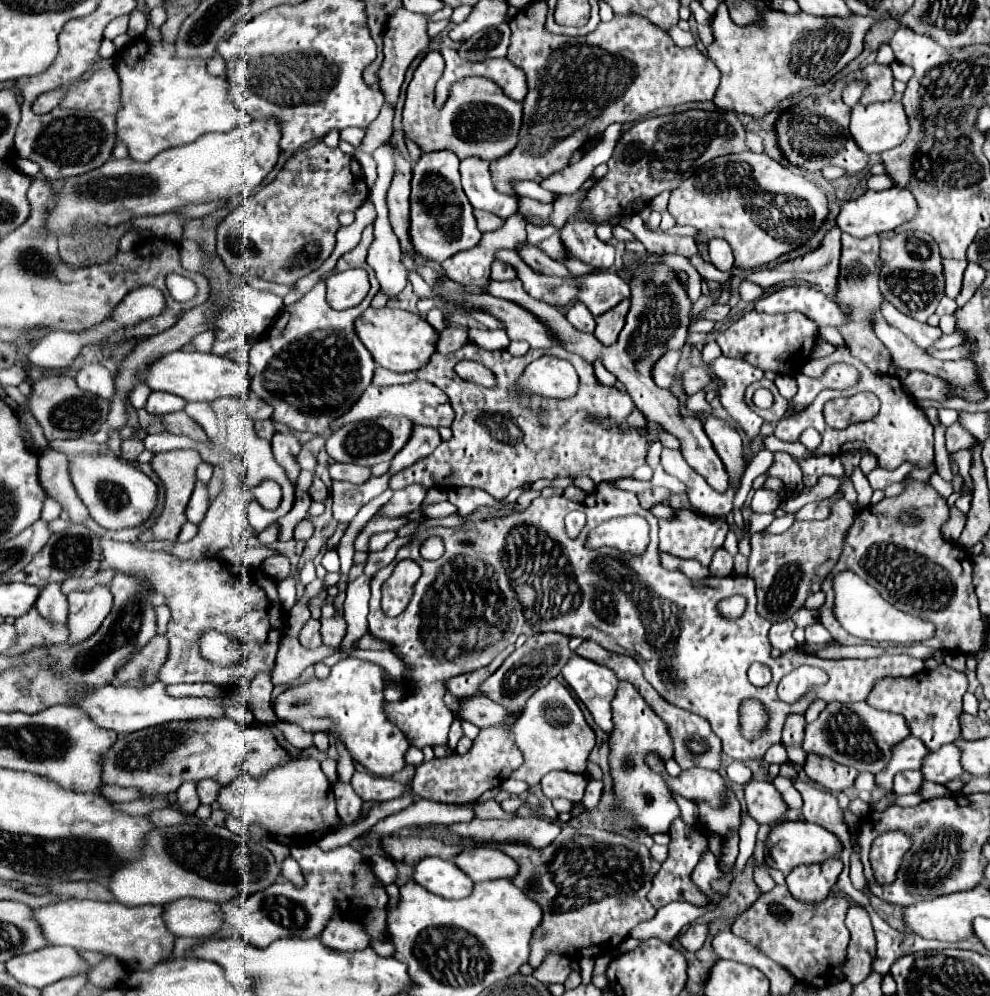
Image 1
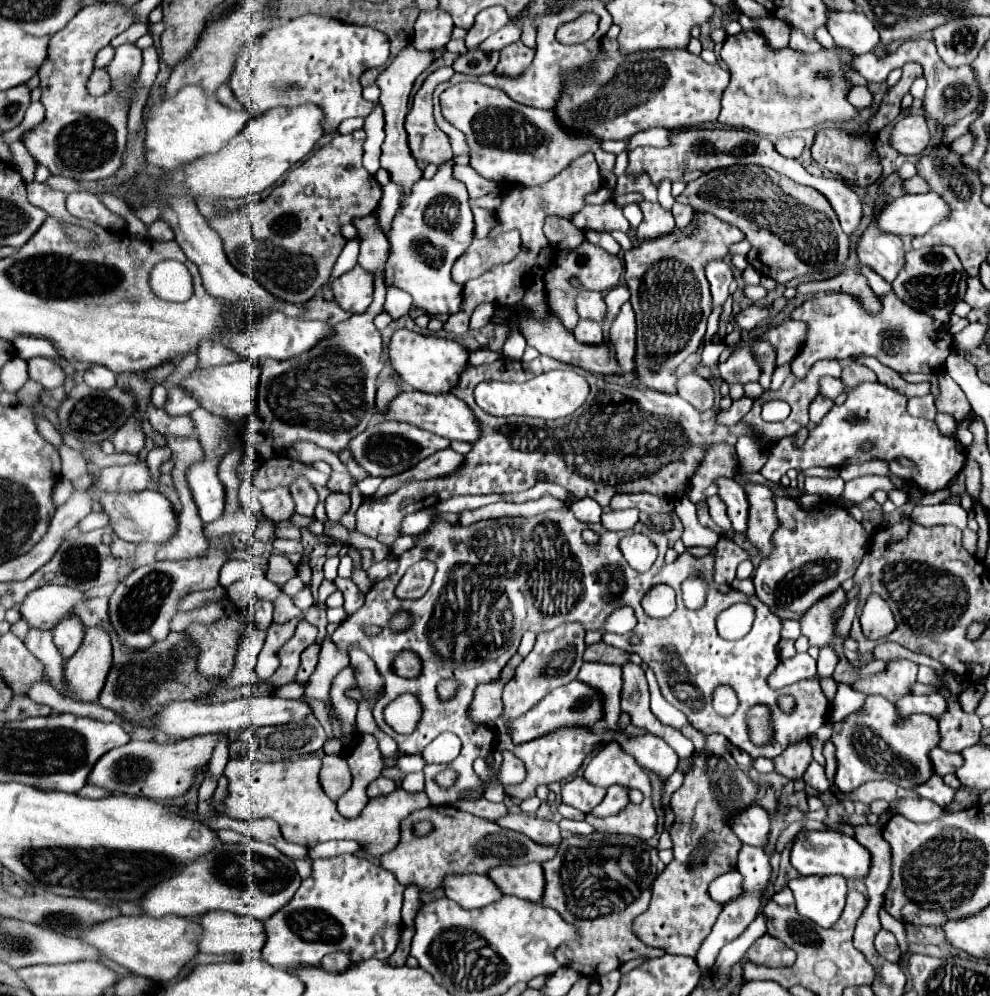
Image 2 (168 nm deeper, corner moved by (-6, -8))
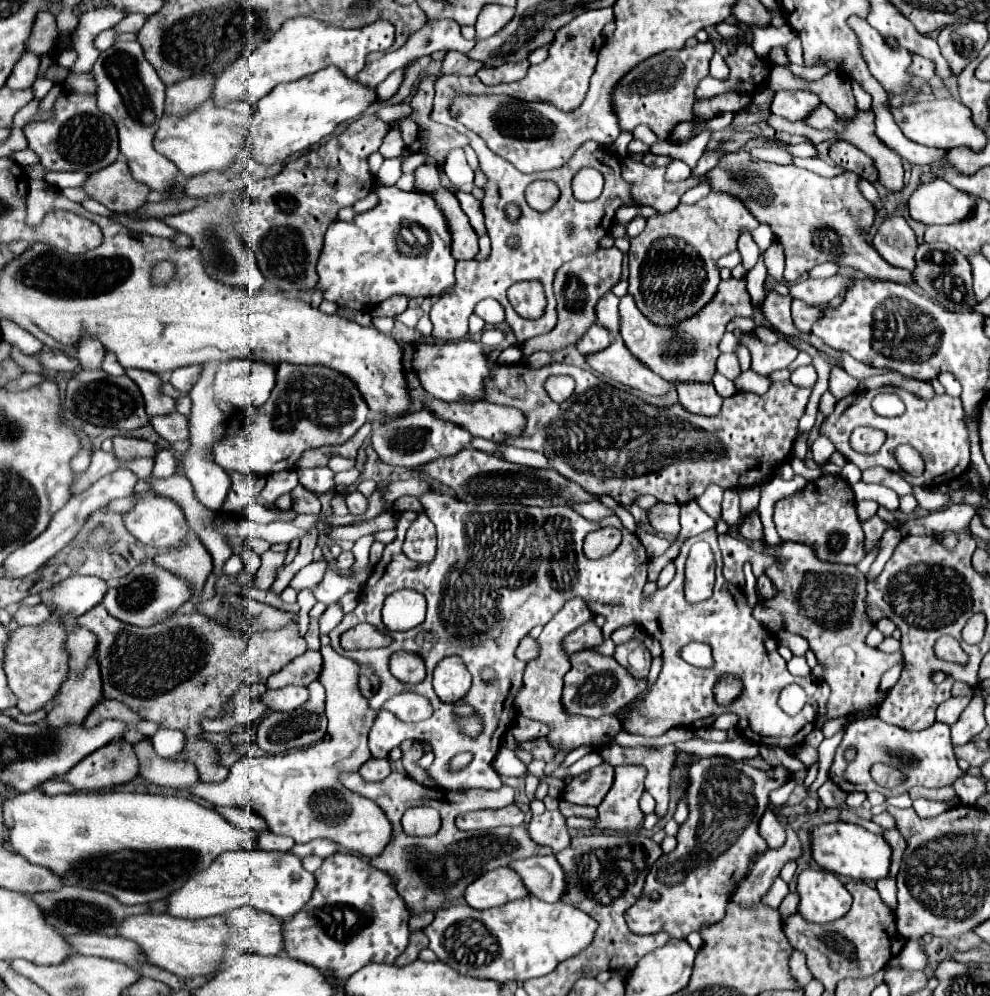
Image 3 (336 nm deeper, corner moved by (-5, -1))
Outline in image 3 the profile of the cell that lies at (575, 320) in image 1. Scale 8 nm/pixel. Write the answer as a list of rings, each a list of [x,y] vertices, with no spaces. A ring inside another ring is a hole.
[[[595,323],[595,325],[591,325],[591,329],[587,329],[587,333],[583,333],[583,337],[579,337],[577,349],[581,355],[589,355],[589,353],[605,349],[611,341],[613,341],[611,331],[603,329],[603,325]]]

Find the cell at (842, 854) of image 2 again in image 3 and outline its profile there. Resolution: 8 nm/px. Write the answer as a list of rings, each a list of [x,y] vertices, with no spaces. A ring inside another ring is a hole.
[[[827,823],[825,827],[811,829],[811,855],[817,865],[823,869],[859,879],[859,881],[877,881],[883,879],[889,873],[889,859],[891,859],[891,847],[883,841],[881,835],[869,833],[863,827],[851,825],[851,823]]]

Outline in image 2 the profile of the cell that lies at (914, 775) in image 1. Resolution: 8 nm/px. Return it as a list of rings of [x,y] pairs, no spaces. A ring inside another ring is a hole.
[[[932,776],[932,780],[928,780],[928,784],[922,784],[922,788],[916,788],[916,792],[922,798],[928,798],[936,804],[950,804],[958,790],[960,788],[952,788],[952,786],[944,784],[942,776]]]

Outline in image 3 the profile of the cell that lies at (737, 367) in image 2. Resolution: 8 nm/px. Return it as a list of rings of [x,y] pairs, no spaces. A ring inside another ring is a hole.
[[[741,337],[739,345],[749,349],[751,371],[755,371],[759,375],[769,375],[777,369],[783,369],[797,357],[797,349],[787,345],[785,341],[777,341],[775,345],[767,345],[757,337]]]

